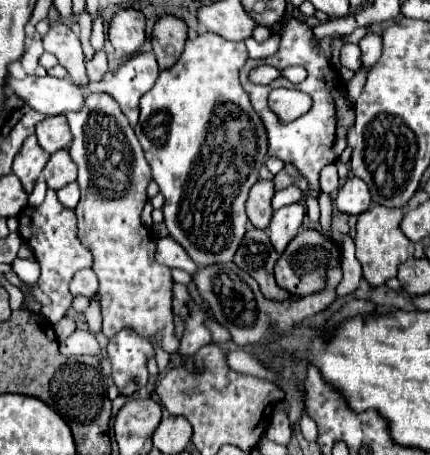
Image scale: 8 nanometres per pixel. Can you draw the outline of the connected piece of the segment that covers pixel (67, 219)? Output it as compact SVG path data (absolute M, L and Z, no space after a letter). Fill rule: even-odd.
M47 190L47 196L39 208L27 208L19 214L19 234L21 238L33 248L35 260L41 266L41 278L39 278L39 288L51 298L51 311L41 311L41 315L47 318L52 325L56 324L71 306L71 292L69 292L69 282L73 274L81 268L91 266L93 258L87 248L79 242L77 236L77 216L73 210L63 208L57 200L55 190Z

